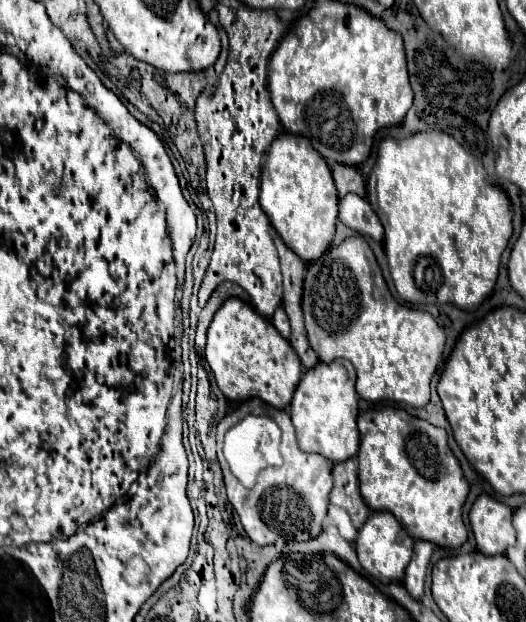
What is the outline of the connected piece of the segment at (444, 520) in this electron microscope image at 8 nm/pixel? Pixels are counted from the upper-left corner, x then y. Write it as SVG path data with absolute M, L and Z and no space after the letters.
M392 406L360 414L358 430L358 480L364 502L372 510L392 512L416 540L428 540L442 548L460 548L468 538L462 522L468 482L448 446L446 430Z

